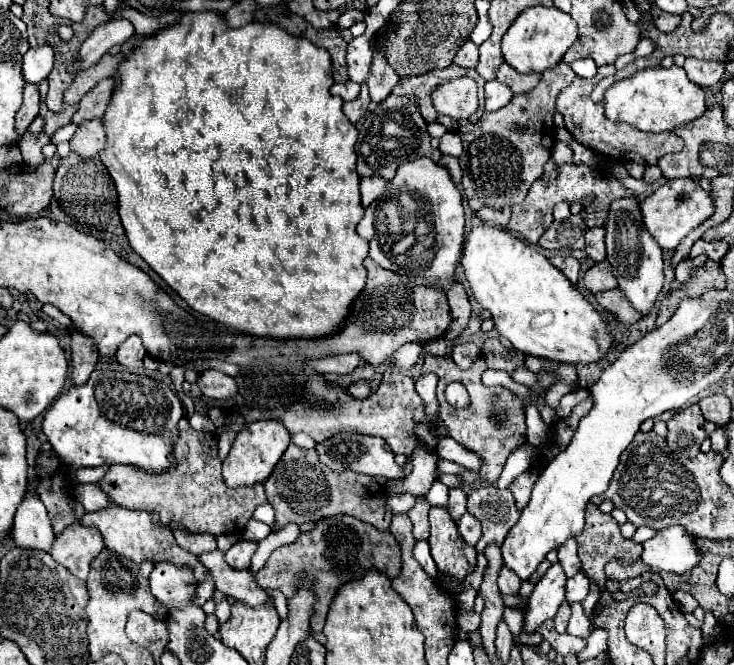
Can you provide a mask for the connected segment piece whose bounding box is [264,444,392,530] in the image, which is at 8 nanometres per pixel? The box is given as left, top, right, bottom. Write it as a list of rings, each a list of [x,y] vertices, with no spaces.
[[[296,444],[288,446],[274,472],[266,478],[264,490],[268,504],[276,510],[278,526],[286,526],[290,522],[318,522],[336,514],[348,514],[376,526],[378,530],[388,530],[392,520],[392,514],[384,506],[384,490],[380,484],[374,482],[372,476],[354,472],[332,472],[318,460],[316,450],[304,450]]]

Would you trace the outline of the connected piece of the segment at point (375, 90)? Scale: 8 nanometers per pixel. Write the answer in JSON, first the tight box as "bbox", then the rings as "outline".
{"bbox":[366,48,400,102],"outline":[[[376,48],[374,50],[374,62],[372,62],[370,78],[366,82],[372,102],[382,102],[392,92],[392,88],[396,86],[398,80],[400,80],[400,76],[390,68],[384,50]]]}

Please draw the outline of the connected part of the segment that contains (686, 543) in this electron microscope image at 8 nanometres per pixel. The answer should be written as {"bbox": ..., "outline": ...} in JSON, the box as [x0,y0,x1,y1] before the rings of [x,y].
{"bbox":[640,526,702,574],"outline":[[[680,526],[658,530],[654,538],[642,544],[642,548],[640,558],[646,566],[674,574],[690,572],[690,568],[694,568],[702,558],[694,544],[694,536]]]}

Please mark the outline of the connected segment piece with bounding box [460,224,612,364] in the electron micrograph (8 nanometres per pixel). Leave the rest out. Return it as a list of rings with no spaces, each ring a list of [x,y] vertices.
[[[472,226],[470,234],[464,240],[464,252],[460,260],[466,280],[470,282],[476,302],[492,312],[492,320],[500,336],[508,338],[512,346],[524,354],[538,358],[548,358],[554,362],[596,362],[600,360],[612,344],[612,336],[606,334],[606,322],[596,312],[596,308],[566,280],[566,276],[554,268],[546,256],[524,244],[522,238],[516,238],[508,230],[496,226]]]

